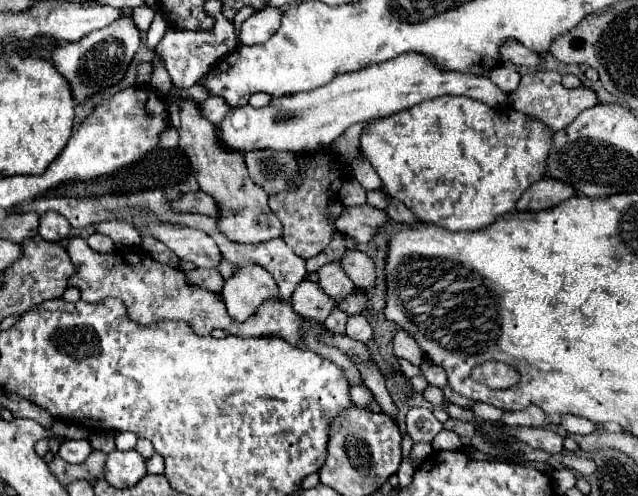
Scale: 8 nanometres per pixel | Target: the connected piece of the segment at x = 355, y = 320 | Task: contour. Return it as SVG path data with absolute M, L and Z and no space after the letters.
M352 314L346 324L346 334L358 342L368 342L372 338L372 328L362 314Z

